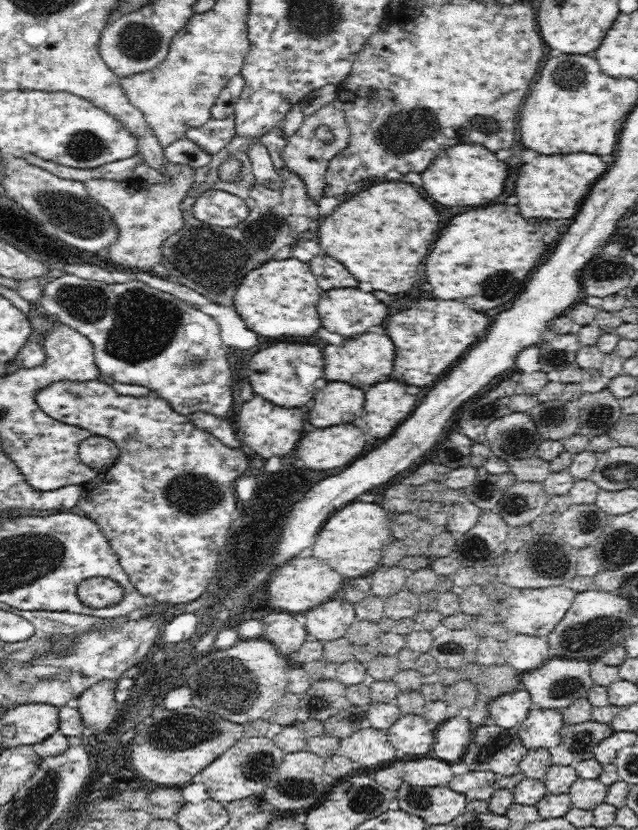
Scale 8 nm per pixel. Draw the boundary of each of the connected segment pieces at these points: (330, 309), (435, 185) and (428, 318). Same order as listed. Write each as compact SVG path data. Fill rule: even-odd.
M334 288L318 302L322 326L342 336L358 336L386 318L386 306L370 292L358 288Z
M458 144L440 152L422 172L424 190L444 206L484 206L504 190L508 168L480 144Z
M424 298L416 304L416 308L392 314L386 322L386 334L396 348L392 378L416 386L432 384L436 378L442 378L476 340L482 340L486 330L488 318L466 308L460 300Z

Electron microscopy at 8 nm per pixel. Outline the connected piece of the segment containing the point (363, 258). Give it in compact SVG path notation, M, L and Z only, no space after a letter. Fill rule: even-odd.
M384 182L342 202L318 226L320 252L342 262L358 282L372 284L388 294L408 292L418 276L420 262L428 256L428 246L436 240L438 214L420 192L406 182Z

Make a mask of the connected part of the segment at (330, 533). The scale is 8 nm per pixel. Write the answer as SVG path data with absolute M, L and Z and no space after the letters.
M354 502L344 506L320 530L318 540L314 542L314 556L346 579L369 577L376 568L381 567L382 548L389 539L391 522L386 516L387 512L378 504L370 502Z

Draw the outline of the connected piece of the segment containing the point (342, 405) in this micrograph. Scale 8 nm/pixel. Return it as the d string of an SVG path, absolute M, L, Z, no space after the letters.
M328 382L314 396L314 408L310 410L310 422L316 428L328 428L334 424L348 424L362 416L364 392L344 382Z

